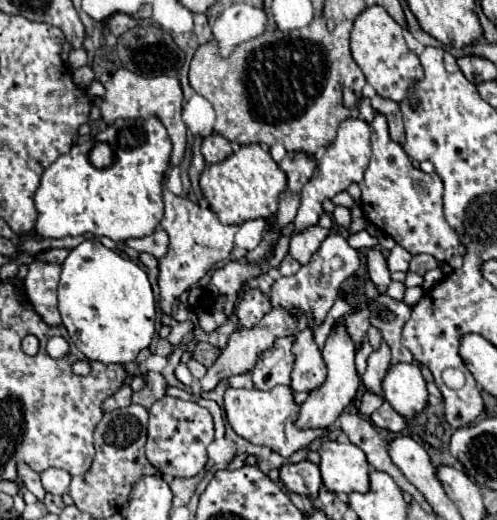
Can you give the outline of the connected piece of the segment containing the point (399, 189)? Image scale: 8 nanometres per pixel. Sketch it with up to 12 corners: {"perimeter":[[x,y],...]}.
{"perimeter":[[376,114],[364,218],[412,256],[464,254],[442,180],[412,164]]}

